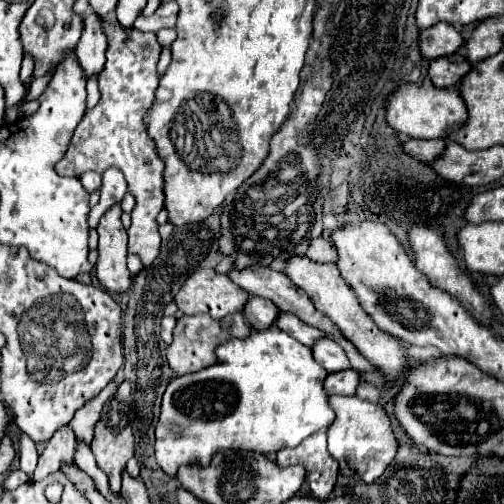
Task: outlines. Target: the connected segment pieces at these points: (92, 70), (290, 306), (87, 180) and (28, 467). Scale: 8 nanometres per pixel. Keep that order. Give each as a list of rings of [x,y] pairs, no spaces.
[[[88,13],[84,17],[84,33],[82,39],[78,41],[74,55],[82,67],[82,71],[86,73],[86,79],[98,75],[104,69],[106,57],[106,41],[104,41],[104,33],[100,29],[102,19],[96,17],[96,13]]]
[[[254,265],[242,271],[234,269],[230,277],[242,289],[248,289],[248,293],[270,299],[274,305],[280,305],[284,313],[294,313],[302,321],[308,321],[308,325],[326,329],[328,335],[338,333],[336,325],[332,325],[332,321],[314,307],[310,297],[300,287],[296,287],[284,273]]]
[[[95,171],[84,173],[79,179],[85,190],[90,194],[101,186],[101,175]]]
[[[20,435],[18,437],[18,447],[20,454],[20,469],[26,471],[28,475],[34,473],[36,469],[36,461],[38,461],[38,451],[36,451],[36,445],[34,441],[28,437],[28,435]]]

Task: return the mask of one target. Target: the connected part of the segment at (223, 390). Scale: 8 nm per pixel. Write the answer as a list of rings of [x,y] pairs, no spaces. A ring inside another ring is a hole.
[[[274,327],[266,331],[252,331],[246,339],[230,339],[216,349],[216,355],[220,359],[216,365],[198,373],[176,377],[166,387],[154,443],[156,461],[164,473],[176,475],[180,465],[196,461],[200,465],[208,465],[212,455],[220,449],[254,449],[264,455],[272,455],[280,449],[300,445],[312,433],[328,429],[334,423],[336,413],[332,411],[324,391],[328,371],[314,361],[310,347],[298,343],[282,329]]]

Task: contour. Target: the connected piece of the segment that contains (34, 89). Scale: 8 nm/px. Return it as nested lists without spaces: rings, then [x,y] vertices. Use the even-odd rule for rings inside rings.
[[[40,77],[40,81],[32,81],[30,91],[28,91],[28,95],[26,95],[26,100],[32,101],[32,99],[38,99],[40,93],[46,89],[46,85],[48,85],[48,77]]]

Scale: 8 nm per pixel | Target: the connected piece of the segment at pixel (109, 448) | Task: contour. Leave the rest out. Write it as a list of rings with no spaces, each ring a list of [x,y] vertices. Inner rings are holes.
[[[124,381],[118,391],[106,401],[104,411],[102,411],[102,419],[96,425],[96,433],[94,439],[90,443],[90,449],[96,457],[98,467],[110,477],[110,485],[114,493],[120,493],[120,473],[126,467],[128,459],[134,455],[134,433],[132,433],[132,425],[130,425],[130,417],[132,417],[132,393],[130,393],[130,381]]]

